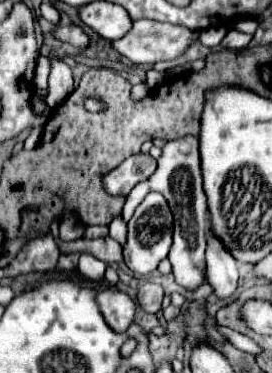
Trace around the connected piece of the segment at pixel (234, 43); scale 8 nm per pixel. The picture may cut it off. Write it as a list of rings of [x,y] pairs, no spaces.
[[[230,29],[226,33],[226,37],[222,39],[222,47],[228,47],[228,49],[244,49],[248,43],[250,43],[252,35],[246,35],[246,33],[240,33],[236,29]]]

